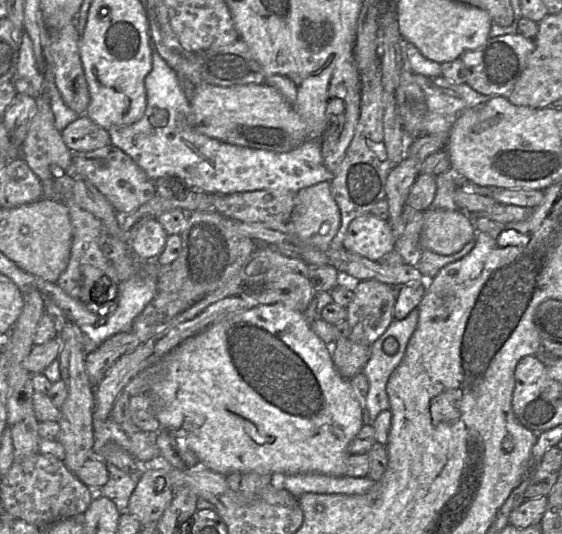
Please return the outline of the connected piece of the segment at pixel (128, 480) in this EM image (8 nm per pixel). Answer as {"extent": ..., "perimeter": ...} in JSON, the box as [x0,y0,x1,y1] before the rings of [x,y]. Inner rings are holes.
{"extent":[94,463,141,513],"perimeter":[[[106,463],[106,465],[109,479],[104,486],[94,491],[100,496],[109,498],[120,513],[124,512],[128,507],[130,497],[139,482],[141,474],[139,470],[126,473],[113,464]]]}

